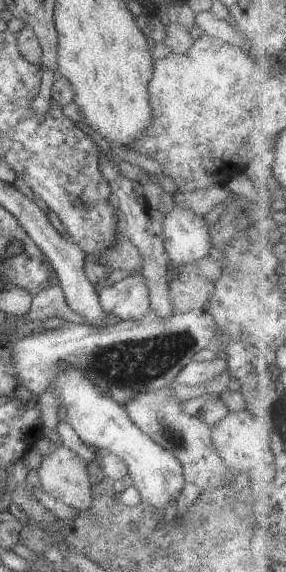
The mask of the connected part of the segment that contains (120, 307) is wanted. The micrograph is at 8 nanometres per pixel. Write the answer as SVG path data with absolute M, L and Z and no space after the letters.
M142 274L127 275L110 286L96 290L106 313L120 320L138 320L149 311L149 294Z

